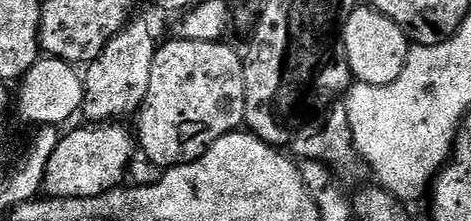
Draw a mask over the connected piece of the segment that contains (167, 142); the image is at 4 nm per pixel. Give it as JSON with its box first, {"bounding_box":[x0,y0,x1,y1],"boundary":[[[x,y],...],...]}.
{"bounding_box":[136,37,246,169],"boundary":[[[171,37],[155,50],[148,97],[136,116],[136,143],[158,169],[196,161],[220,137],[243,126],[246,65],[243,56],[228,44]]]}

